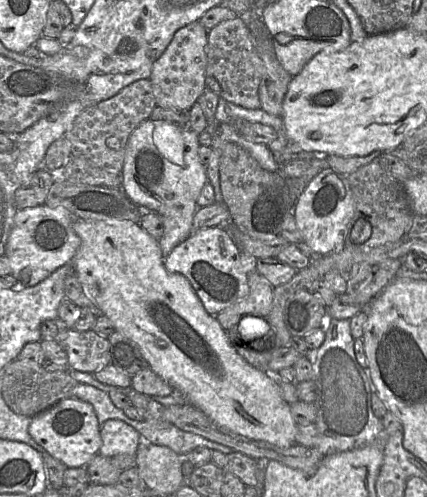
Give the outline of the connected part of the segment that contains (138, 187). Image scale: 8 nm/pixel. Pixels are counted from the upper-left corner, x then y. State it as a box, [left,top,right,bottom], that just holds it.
[121,121,208,258]

